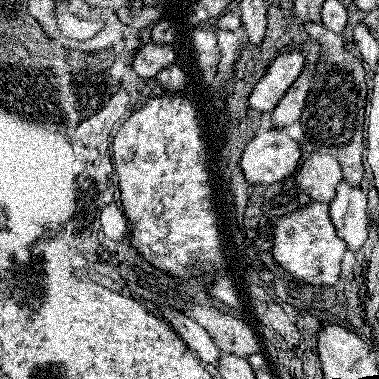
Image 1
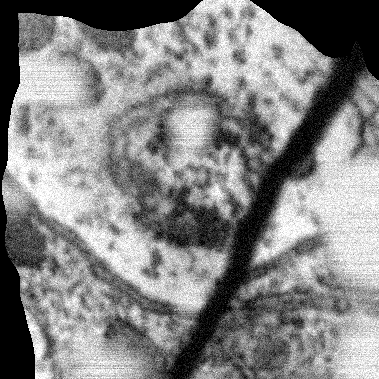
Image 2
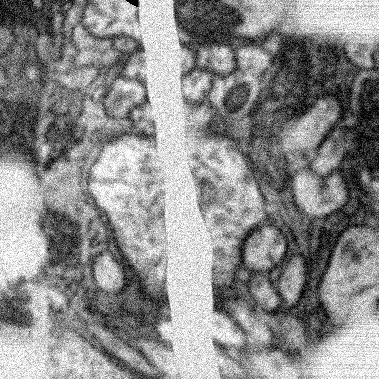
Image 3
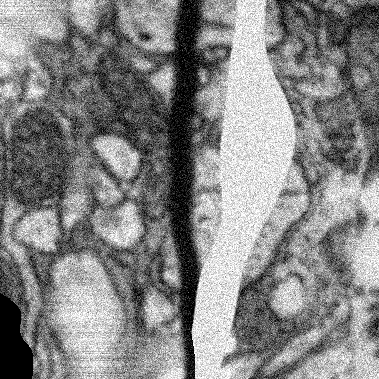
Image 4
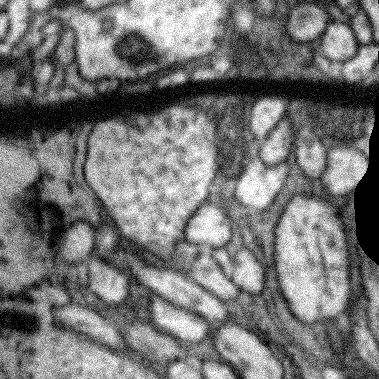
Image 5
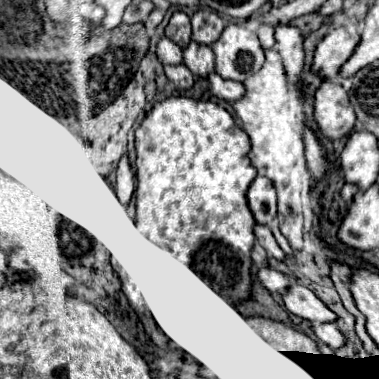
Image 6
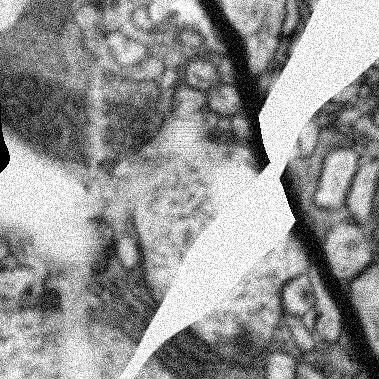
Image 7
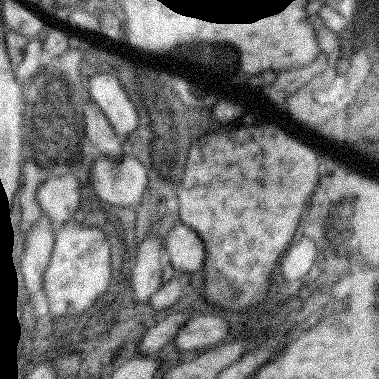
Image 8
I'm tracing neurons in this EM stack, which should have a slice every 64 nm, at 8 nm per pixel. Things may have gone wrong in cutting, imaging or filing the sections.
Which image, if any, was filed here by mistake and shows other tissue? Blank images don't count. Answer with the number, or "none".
2

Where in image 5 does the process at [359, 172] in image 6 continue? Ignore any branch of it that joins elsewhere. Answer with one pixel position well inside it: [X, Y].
[347, 172]

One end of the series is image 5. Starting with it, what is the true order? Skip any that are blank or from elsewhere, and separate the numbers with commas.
5, 4, 3, 8, 1, 7, 6

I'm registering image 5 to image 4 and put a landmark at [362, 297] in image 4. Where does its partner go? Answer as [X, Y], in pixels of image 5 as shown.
[38, 286]

